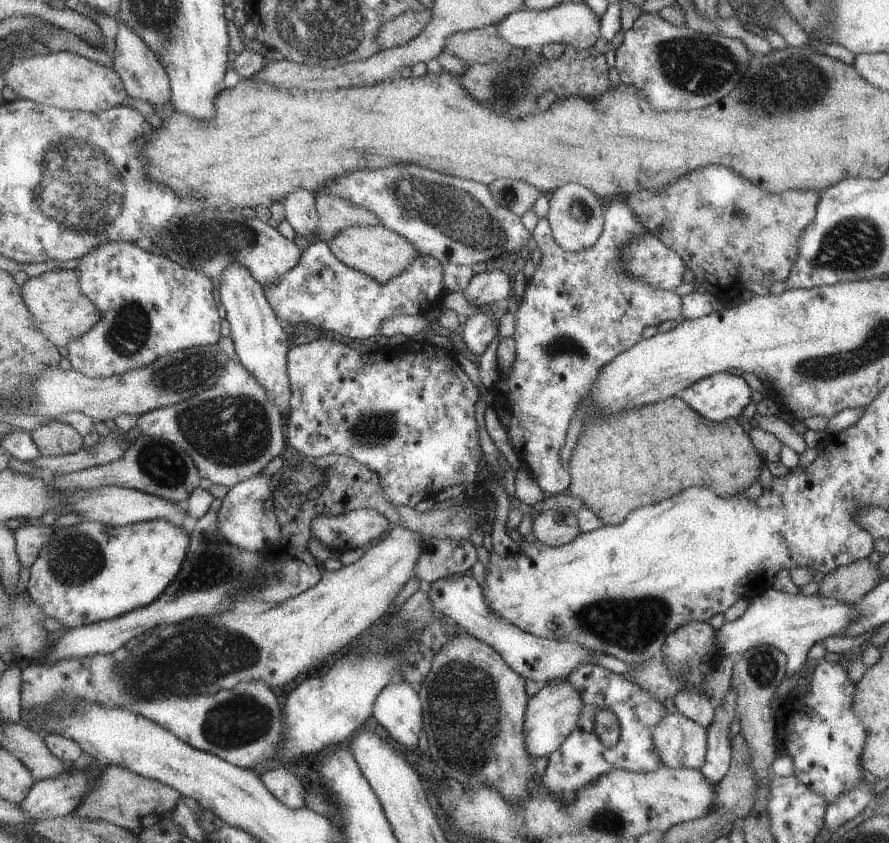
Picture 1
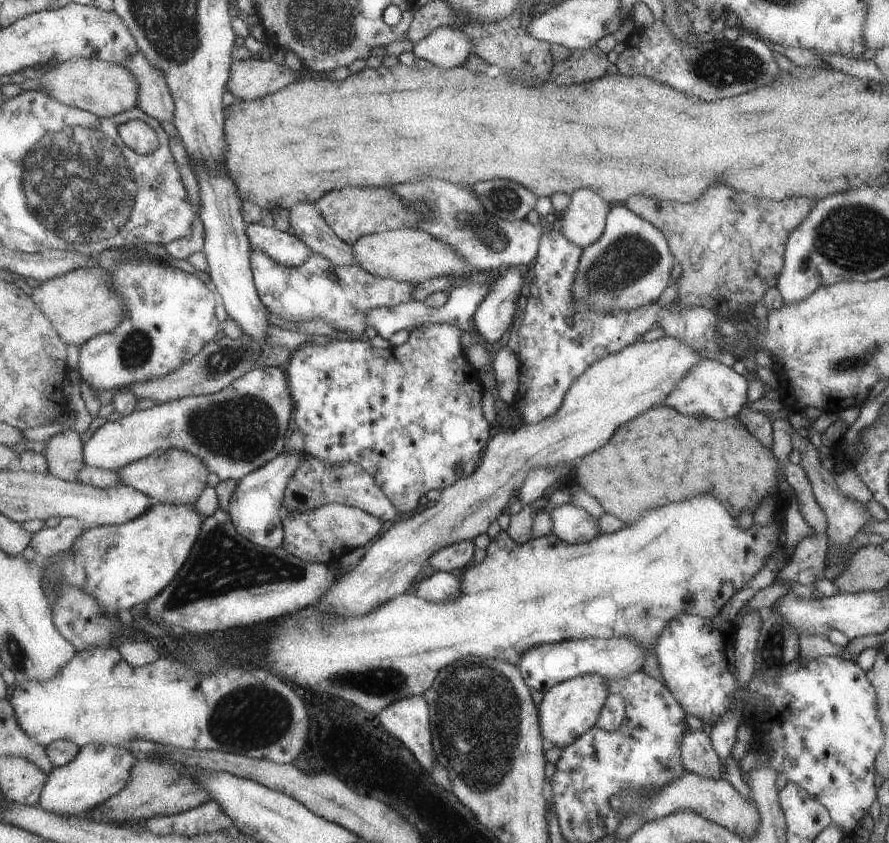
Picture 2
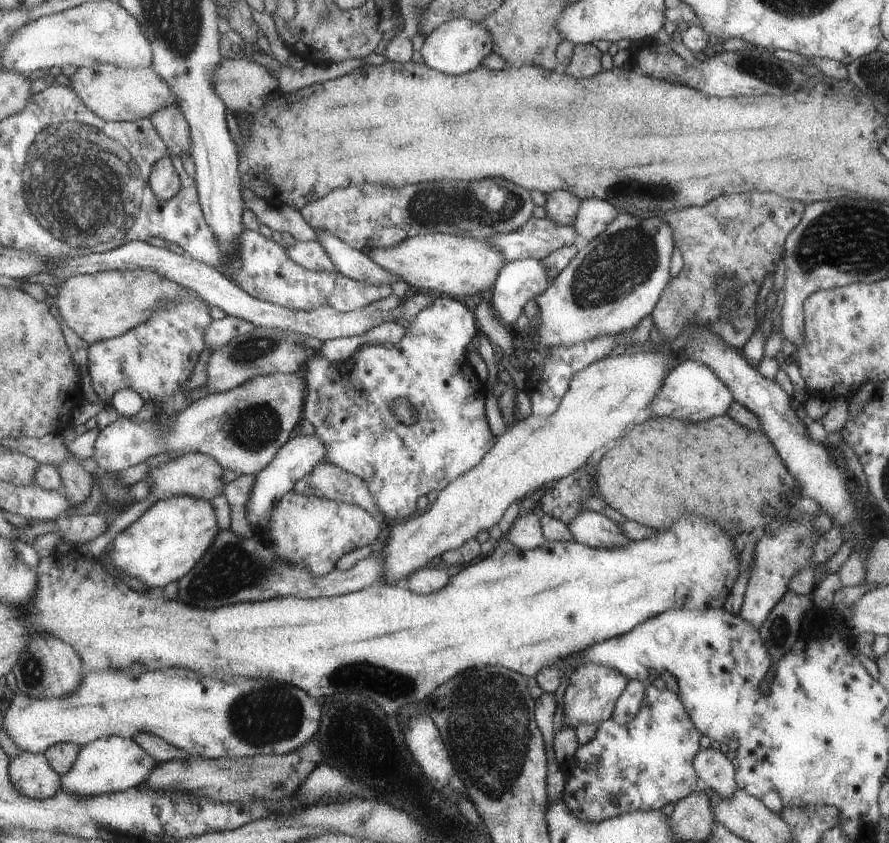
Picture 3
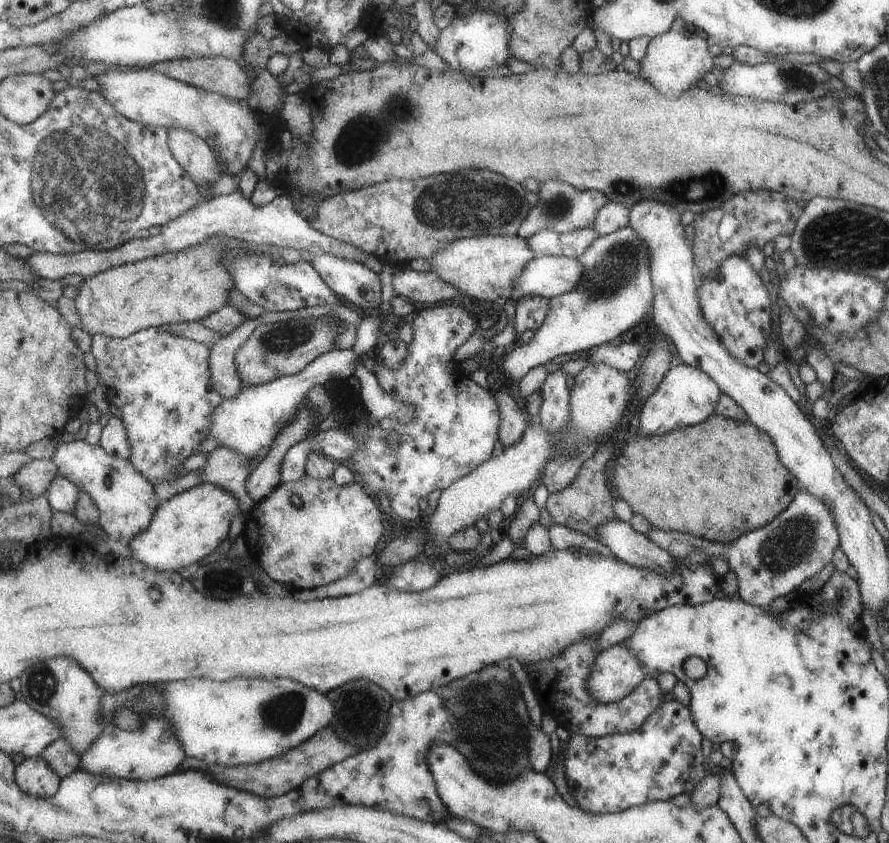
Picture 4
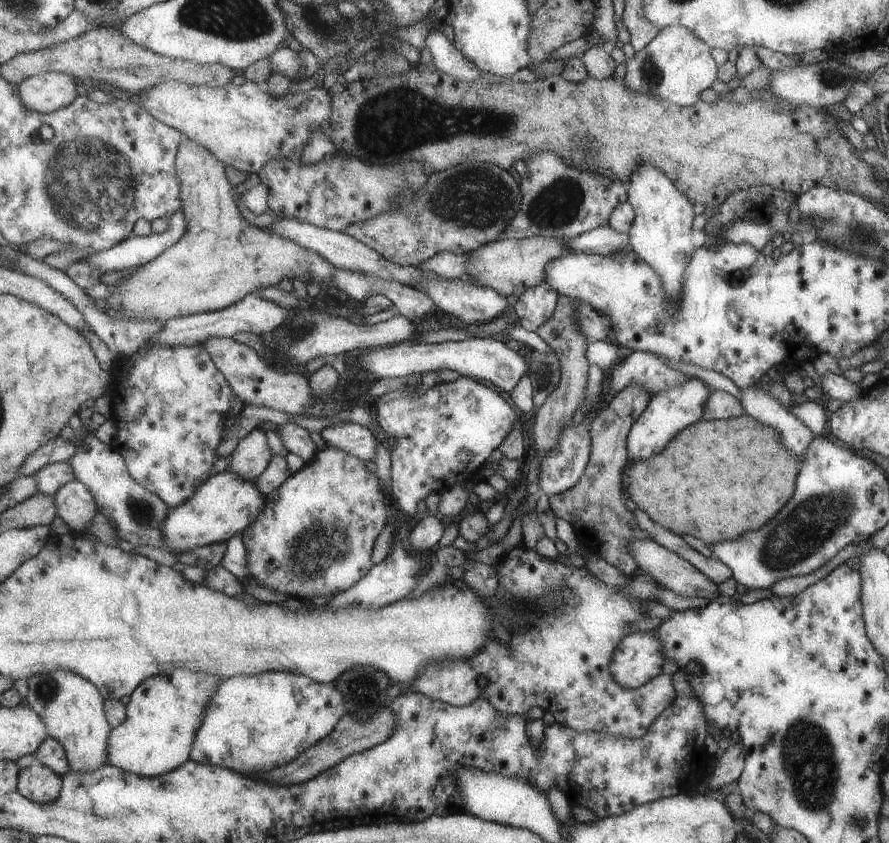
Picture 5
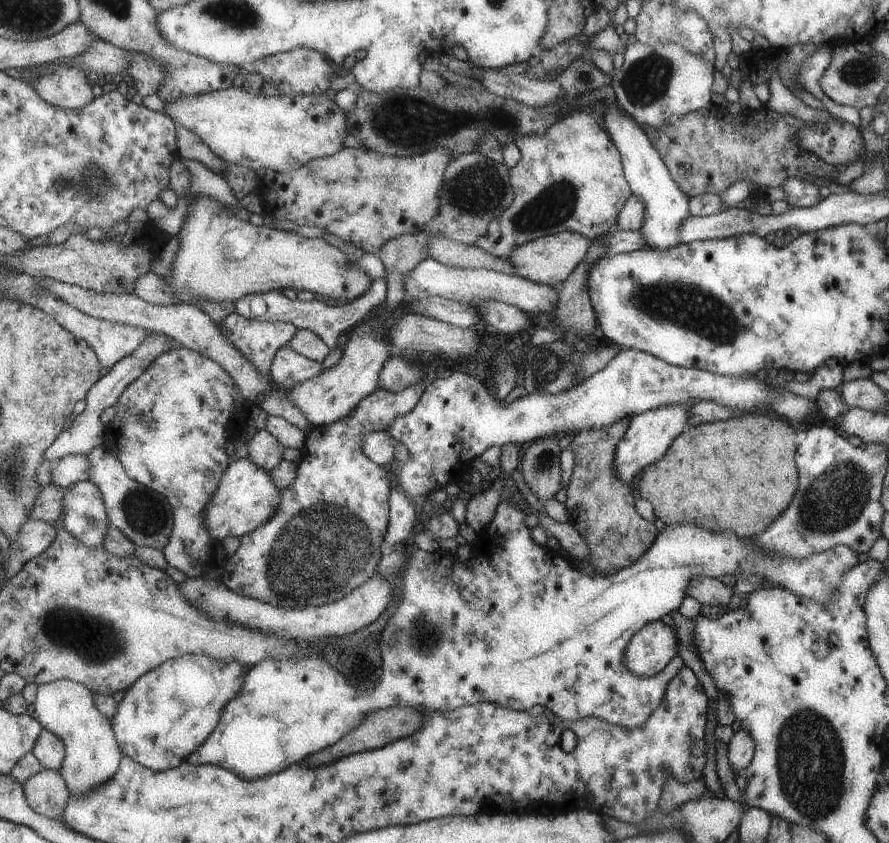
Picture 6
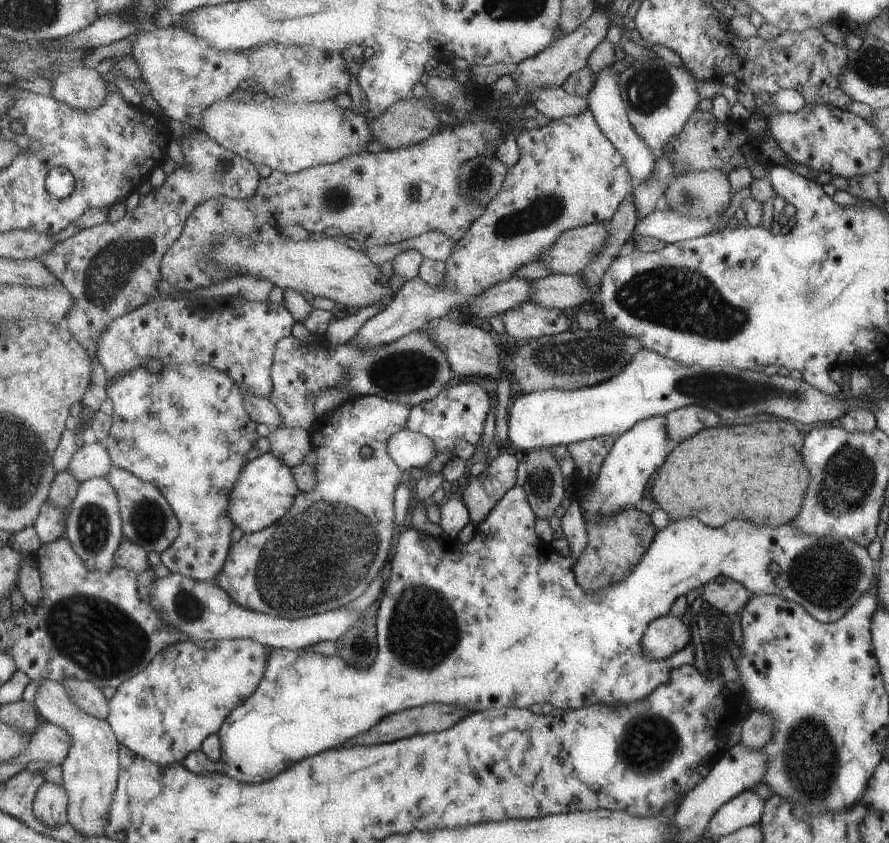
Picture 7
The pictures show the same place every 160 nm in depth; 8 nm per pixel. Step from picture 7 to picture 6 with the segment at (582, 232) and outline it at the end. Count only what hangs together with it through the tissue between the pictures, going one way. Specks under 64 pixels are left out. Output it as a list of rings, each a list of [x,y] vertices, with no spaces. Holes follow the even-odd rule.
[[[561,231],[516,246],[507,259],[515,267],[514,274],[536,283],[557,286],[562,283],[583,260],[591,240],[578,232]]]

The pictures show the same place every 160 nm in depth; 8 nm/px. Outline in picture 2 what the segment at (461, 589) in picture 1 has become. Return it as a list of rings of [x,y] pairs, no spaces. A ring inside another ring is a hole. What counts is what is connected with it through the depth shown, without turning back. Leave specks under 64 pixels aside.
[[[447,571],[435,572],[428,578],[420,578],[414,592],[429,602],[453,602],[461,594],[459,575]],[[579,638],[578,640],[565,640],[557,643],[533,646],[515,664],[524,682],[537,690],[545,692],[565,680],[585,674],[597,674],[605,678],[627,678],[629,674],[642,670],[645,663],[645,648],[631,638]]]

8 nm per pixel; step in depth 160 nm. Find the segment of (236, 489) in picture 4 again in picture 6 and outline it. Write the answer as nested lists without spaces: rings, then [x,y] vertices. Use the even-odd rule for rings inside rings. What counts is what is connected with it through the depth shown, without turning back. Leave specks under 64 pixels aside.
[[[266,428],[261,429],[248,440],[248,446],[249,458],[268,471],[275,469],[284,460],[283,450],[285,447],[281,444],[280,439]]]

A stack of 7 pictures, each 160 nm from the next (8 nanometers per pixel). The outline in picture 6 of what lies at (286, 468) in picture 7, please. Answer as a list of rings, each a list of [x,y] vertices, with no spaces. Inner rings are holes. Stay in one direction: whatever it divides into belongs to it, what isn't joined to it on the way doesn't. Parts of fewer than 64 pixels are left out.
[[[249,457],[233,461],[206,510],[206,527],[214,539],[222,540],[227,536],[240,538],[251,534],[276,513],[282,503],[283,491],[276,485],[270,472]]]

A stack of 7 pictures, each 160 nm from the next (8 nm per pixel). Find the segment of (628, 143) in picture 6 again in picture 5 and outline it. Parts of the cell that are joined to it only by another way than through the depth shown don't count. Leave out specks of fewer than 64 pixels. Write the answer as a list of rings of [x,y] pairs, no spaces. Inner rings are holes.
[[[641,165],[625,185],[628,191],[627,201],[634,212],[627,232],[629,250],[652,266],[663,283],[666,295],[680,300],[684,270],[695,250],[691,243],[692,220],[695,216],[692,203],[655,166]]]

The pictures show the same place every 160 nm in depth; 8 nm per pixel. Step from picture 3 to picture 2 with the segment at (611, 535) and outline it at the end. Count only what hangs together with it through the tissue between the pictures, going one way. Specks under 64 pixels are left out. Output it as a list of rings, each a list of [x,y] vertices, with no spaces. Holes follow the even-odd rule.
[[[571,504],[554,505],[549,514],[551,535],[561,542],[575,545],[593,541],[600,534],[596,519]]]

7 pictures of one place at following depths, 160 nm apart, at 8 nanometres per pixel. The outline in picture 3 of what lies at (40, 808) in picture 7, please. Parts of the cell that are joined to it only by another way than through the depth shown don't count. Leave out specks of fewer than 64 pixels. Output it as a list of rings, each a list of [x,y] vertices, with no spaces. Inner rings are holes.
[[[22,752],[11,759],[10,774],[17,790],[32,799],[55,796],[62,789],[62,776],[44,754]]]

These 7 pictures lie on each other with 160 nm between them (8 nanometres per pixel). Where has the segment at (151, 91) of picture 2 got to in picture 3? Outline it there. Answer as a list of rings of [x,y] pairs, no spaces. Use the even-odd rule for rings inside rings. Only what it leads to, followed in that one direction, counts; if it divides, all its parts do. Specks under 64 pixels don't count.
[[[177,103],[165,106],[164,110],[151,114],[149,119],[175,156],[190,156],[192,135],[189,132],[189,122]]]

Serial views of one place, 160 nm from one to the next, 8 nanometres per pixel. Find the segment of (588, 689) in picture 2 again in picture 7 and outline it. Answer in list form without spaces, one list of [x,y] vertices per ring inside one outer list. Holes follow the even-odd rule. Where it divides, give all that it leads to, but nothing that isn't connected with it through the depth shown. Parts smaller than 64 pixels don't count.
[[[666,615],[656,616],[644,630],[640,645],[645,658],[666,659],[689,644],[690,629],[685,618]]]

